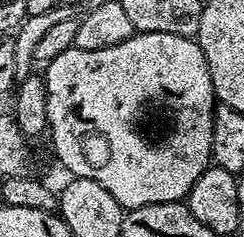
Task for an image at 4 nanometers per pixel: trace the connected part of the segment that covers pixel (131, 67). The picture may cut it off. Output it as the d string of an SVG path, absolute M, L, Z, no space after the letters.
M137 32L131 38L119 42L115 46L107 46L103 50L79 50L69 48L53 60L44 65L43 79L47 94L47 125L48 135L53 135L53 148L61 159L61 164L70 173L70 177L82 176L91 182L99 182L115 202L119 202L122 209L132 210L142 208L148 204L175 204L188 197L191 186L203 174L203 170L211 164L211 126L213 125L213 110L215 97L211 70L207 66L207 58L203 58L203 50L196 39L175 34L155 34L154 32Z

